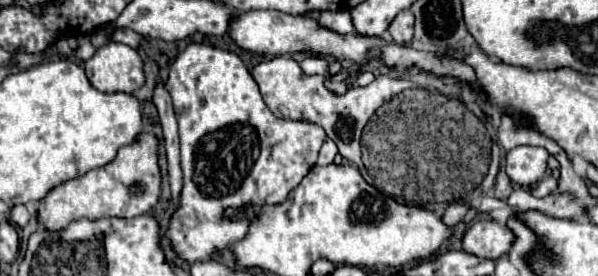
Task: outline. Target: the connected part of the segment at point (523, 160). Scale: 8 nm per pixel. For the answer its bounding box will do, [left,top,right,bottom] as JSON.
[505,145,549,185]

